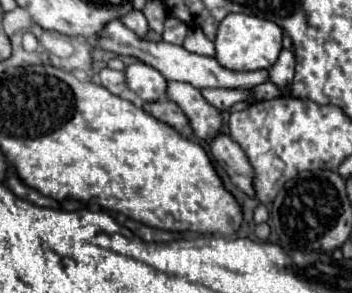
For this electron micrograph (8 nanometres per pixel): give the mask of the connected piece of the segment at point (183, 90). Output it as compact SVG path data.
M167 81L167 99L177 103L189 119L189 127L199 139L209 139L209 133L217 133L223 127L221 113L213 109L203 97L201 91L189 83Z

